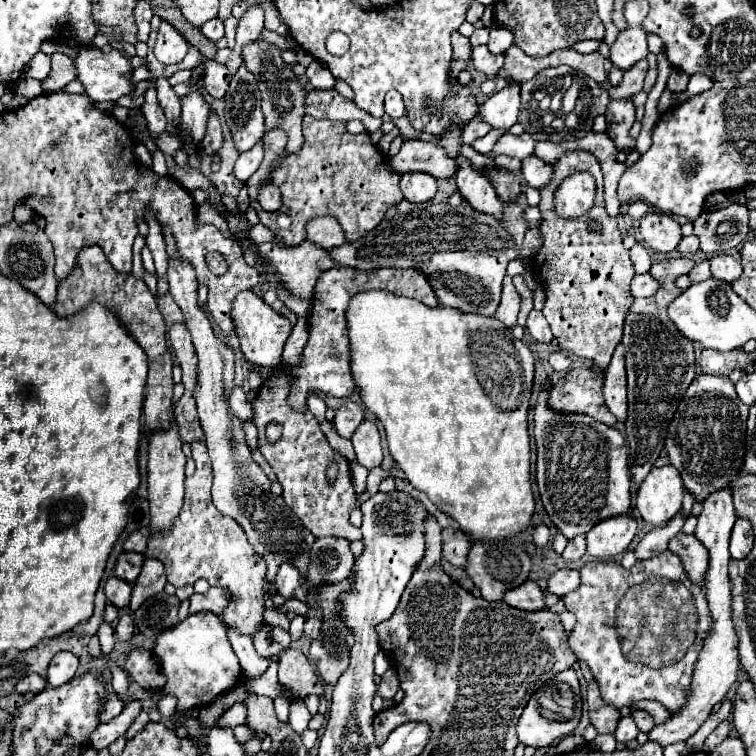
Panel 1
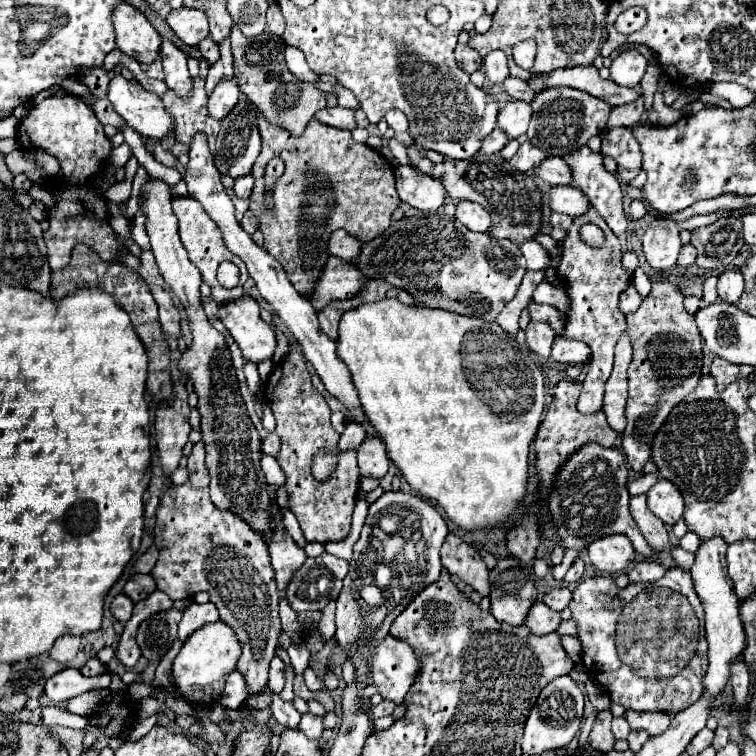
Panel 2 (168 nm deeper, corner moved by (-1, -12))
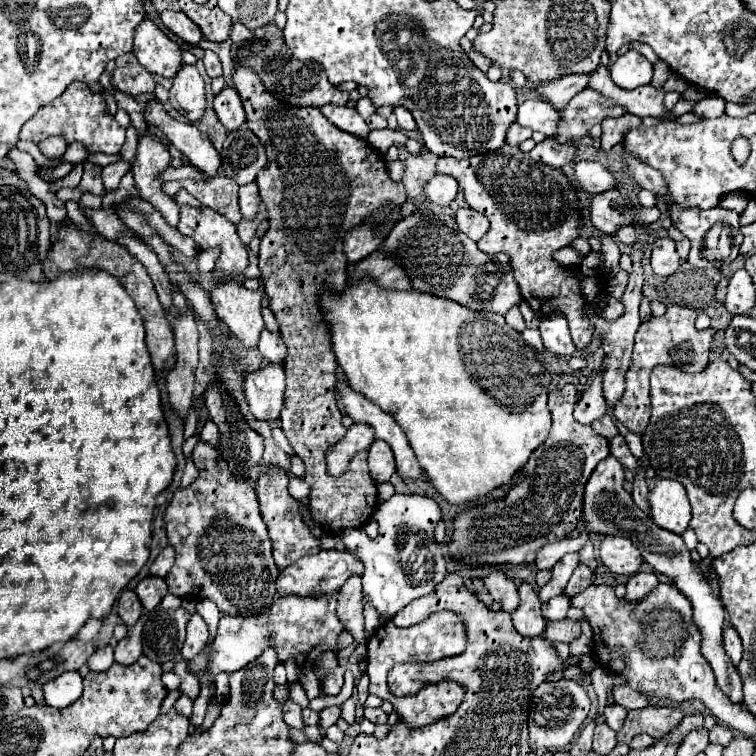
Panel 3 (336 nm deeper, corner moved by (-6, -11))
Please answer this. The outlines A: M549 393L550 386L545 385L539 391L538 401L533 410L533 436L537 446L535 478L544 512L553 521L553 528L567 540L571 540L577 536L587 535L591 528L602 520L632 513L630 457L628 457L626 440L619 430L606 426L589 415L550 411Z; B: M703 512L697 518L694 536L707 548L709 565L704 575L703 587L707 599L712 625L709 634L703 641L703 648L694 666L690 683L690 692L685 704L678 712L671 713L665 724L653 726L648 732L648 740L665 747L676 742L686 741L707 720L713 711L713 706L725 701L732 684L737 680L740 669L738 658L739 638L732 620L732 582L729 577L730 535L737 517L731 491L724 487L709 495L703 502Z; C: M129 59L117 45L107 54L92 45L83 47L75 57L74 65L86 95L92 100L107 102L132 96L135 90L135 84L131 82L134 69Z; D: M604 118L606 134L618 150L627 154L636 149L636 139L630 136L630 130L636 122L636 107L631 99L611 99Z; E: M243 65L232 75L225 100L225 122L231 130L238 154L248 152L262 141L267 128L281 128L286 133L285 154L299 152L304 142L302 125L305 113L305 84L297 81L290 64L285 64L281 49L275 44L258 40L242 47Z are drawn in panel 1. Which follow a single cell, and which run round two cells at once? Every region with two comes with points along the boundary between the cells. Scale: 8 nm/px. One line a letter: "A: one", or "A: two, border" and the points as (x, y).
A: one
B: one
C: one
D: one
E: two, border (243, 65), (253, 74), (257, 81), (263, 123), (267, 127)

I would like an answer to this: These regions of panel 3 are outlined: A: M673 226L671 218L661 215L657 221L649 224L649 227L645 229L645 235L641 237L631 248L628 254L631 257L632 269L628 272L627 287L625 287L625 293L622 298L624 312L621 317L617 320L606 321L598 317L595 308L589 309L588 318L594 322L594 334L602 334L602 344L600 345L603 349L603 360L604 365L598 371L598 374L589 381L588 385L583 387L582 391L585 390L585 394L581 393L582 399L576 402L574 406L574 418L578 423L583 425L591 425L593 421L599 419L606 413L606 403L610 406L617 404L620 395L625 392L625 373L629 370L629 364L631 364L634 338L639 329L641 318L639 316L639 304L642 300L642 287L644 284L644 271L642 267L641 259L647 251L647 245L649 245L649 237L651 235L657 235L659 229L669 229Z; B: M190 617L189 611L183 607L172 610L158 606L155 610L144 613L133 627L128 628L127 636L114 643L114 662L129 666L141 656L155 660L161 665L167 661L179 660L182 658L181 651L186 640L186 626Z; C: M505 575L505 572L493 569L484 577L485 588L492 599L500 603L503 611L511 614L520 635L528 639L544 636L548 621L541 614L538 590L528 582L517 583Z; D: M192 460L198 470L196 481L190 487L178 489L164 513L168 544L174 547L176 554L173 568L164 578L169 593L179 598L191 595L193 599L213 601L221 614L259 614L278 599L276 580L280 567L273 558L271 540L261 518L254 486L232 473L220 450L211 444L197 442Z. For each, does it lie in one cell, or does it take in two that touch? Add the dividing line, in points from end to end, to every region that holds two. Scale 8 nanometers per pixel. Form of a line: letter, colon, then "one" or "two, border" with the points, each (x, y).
A: two, border (601, 369), (602, 394), (606, 402)
B: two, border (147, 613), (141, 630), (142, 655)
C: two, border (519, 583), (517, 586), (519, 603), (512, 614)
D: one

